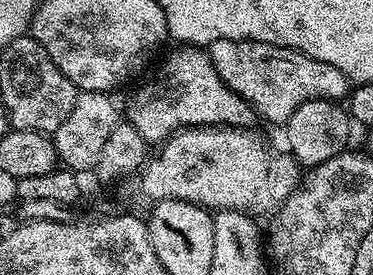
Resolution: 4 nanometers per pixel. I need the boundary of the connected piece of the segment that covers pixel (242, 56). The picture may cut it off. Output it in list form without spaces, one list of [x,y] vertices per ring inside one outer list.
[[[214,40],[207,48],[211,62],[223,78],[225,85],[239,98],[243,98],[252,106],[254,113],[277,126],[283,126],[303,106],[303,102],[312,100],[335,100],[344,101],[351,91],[351,81],[345,77],[343,70],[335,70],[327,62],[319,62],[315,58],[297,51],[296,48],[280,48],[271,46],[262,40]]]

